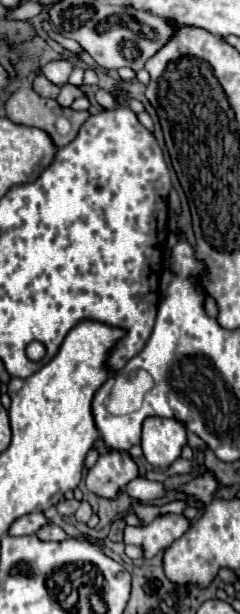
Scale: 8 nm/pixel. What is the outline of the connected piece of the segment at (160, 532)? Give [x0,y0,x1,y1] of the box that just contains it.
[124,514,188,558]

